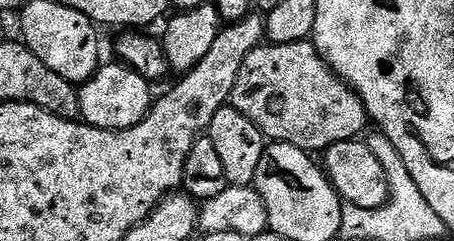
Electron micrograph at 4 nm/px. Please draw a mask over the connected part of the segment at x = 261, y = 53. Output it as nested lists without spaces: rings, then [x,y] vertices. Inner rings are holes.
[[[309,40],[290,44],[262,43],[261,47],[251,50],[239,66],[239,78],[235,78],[235,90],[231,97],[231,107],[239,110],[243,118],[251,118],[255,126],[265,136],[266,141],[299,146],[299,150],[310,154],[324,153],[335,142],[347,142],[362,135],[367,117],[365,104],[330,70],[325,59],[317,53],[317,48]]]

